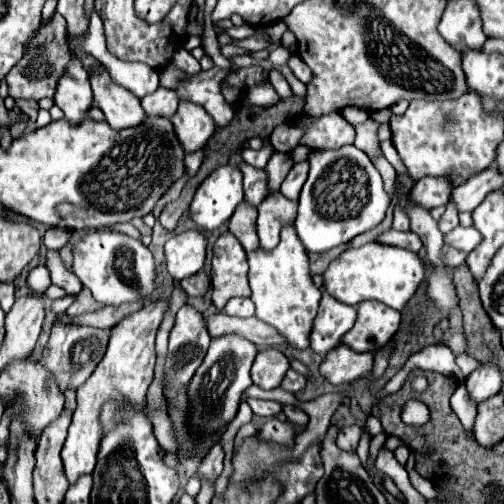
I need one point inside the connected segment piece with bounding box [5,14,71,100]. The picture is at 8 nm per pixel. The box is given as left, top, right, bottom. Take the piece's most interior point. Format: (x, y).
(34, 77)

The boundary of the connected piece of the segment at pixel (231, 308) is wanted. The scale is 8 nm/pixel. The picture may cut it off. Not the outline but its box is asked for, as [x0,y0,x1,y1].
[225,298,255,318]

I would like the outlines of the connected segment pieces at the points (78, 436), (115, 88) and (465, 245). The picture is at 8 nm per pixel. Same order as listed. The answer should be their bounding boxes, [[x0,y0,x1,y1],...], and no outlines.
[[61,298,169,484],[89,64,145,130],[445,226,483,254]]

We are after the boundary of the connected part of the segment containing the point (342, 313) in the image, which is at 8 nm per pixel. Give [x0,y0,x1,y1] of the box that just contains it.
[309,290,355,356]

